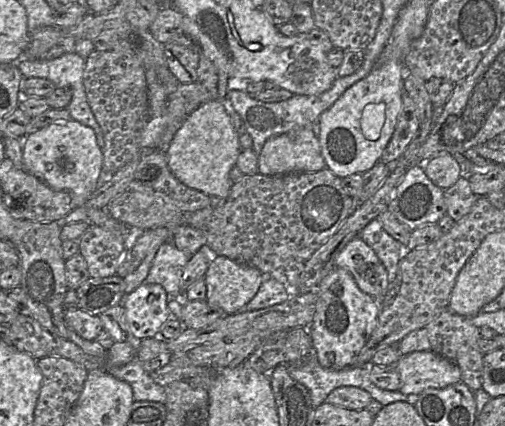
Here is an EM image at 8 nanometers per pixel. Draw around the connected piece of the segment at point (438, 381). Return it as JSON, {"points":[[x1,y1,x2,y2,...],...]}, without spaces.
{"points":[[432,350,401,356,396,367,401,379,399,391,412,404,415,404,417,396,425,389,443,389,461,381,458,365]]}

